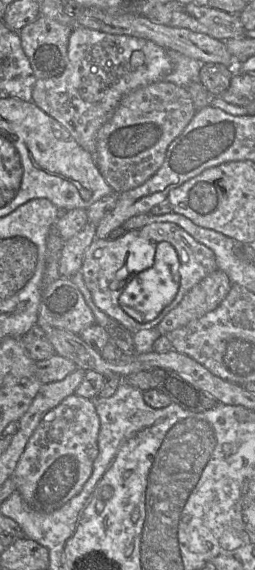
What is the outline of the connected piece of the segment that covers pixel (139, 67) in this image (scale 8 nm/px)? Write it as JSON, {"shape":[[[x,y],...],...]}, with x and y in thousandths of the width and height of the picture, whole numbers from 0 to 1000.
{"shape":[[[325,46],[282,49],[267,68],[263,98],[267,109],[243,130],[180,139],[141,139],[125,154],[125,179],[231,214],[365,275],[384,232],[439,205],[486,167],[553,151],[643,142],[643,135],[675,123],[675,111],[651,86],[592,70],[427,60]]]}

